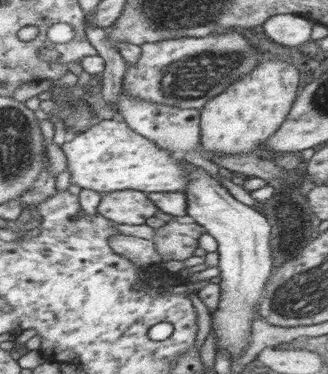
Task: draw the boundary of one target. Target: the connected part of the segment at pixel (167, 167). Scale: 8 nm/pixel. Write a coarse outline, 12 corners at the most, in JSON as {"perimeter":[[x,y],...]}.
{"perimeter":[[120,117],[61,146],[70,183],[184,192],[183,158]]}

